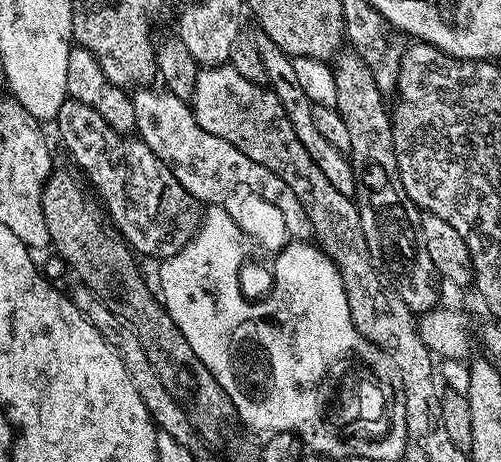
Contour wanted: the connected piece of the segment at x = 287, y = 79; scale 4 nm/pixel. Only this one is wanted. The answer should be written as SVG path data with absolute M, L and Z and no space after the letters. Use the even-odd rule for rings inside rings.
M258 32L257 35L254 36L253 42L256 45L259 57L262 58L266 84L272 89L276 97L279 98L280 104L283 105L284 113L287 114L287 119L291 122L291 127L299 138L299 143L303 145L307 155L311 157L315 165L318 165L319 171L325 174L326 179L331 182L331 185L334 185L335 189L342 195L352 198L356 194L356 171L352 163L349 162L348 156L335 149L333 145L329 145L315 127L315 121L311 118L313 104L299 86L293 59L283 49L279 49L264 32Z

